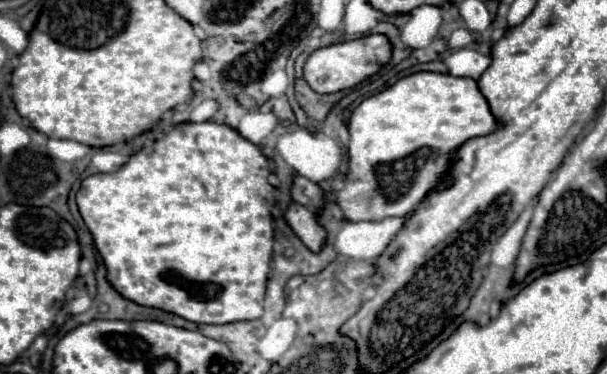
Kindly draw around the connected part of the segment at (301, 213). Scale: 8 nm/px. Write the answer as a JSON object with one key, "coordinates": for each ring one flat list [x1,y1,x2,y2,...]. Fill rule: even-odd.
{"coordinates":[[292,203,286,211,286,221,292,227,292,231,300,237,300,241,312,251,320,253,326,245,326,229,318,223,316,213,312,213,308,207,302,207,298,203]]}

